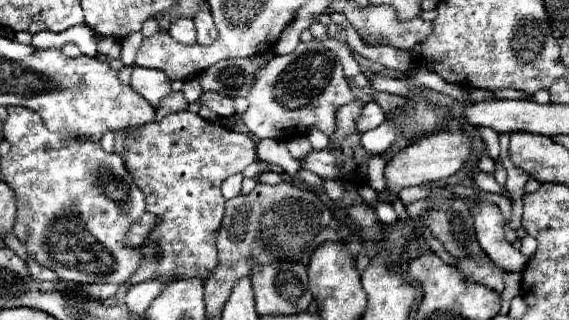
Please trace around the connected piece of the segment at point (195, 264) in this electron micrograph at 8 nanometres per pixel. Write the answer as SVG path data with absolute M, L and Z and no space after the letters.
M178 111L166 115L162 121L152 121L142 129L142 133L134 133L134 137L124 139L124 161L134 177L136 185L146 197L146 211L158 215L156 229L148 235L142 245L142 269L130 279L130 285L146 281L154 277L154 273L178 273L180 279L210 275L216 265L216 231L224 217L224 197L220 193L220 185L234 173L240 173L246 165L256 161L256 145L246 133L230 131L222 125L212 125L196 113Z

